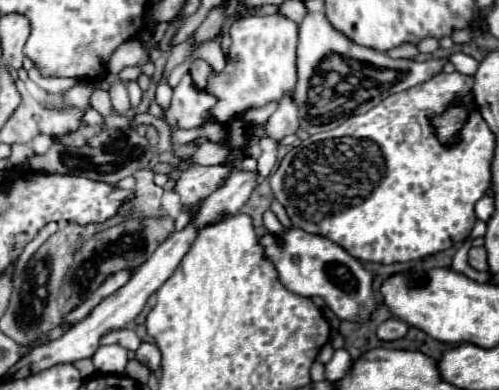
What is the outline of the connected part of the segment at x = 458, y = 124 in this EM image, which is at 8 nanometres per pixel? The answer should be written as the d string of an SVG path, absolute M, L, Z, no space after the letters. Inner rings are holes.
M466 106L466 108L450 108L442 116L436 116L432 122L436 126L436 134L444 144L452 144L458 140L458 130L464 126L468 110L476 106Z

